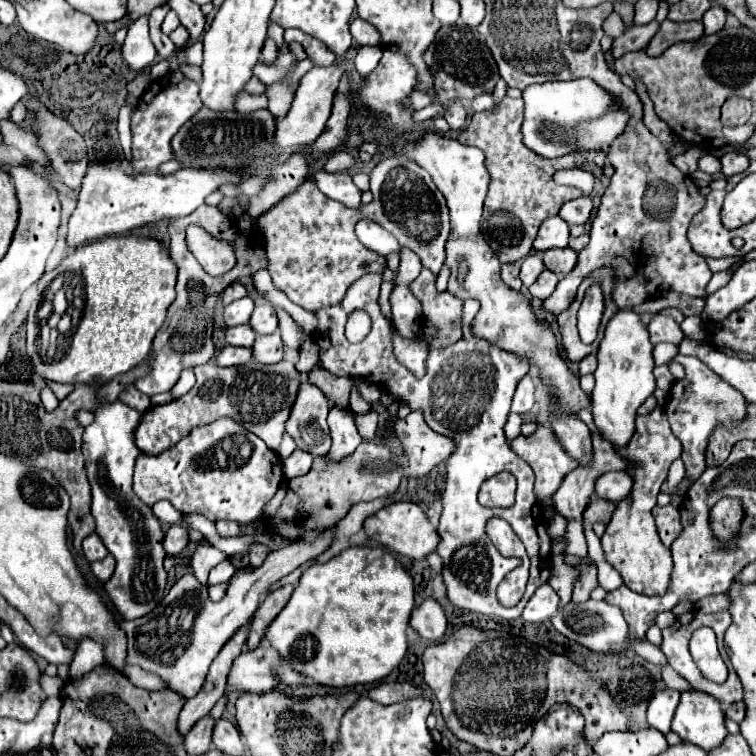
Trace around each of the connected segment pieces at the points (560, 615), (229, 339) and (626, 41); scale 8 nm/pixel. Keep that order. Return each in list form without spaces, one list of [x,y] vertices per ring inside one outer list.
[[[586,601],[586,603],[568,603],[562,607],[554,617],[552,625],[570,641],[576,641],[590,651],[596,653],[612,653],[616,649],[624,649],[624,643],[628,645],[628,625],[614,605],[608,605],[606,601]]]
[[[240,325],[240,327],[230,327],[226,331],[226,343],[228,345],[238,345],[238,347],[252,347],[256,339],[256,333],[250,325]]]
[[[650,21],[648,25],[642,25],[642,27],[636,27],[636,25],[634,25],[632,29],[626,29],[624,35],[620,35],[618,39],[614,39],[612,55],[618,59],[618,57],[622,57],[624,53],[646,49],[646,45],[650,43],[650,39],[656,35],[658,27],[660,27],[658,21]]]

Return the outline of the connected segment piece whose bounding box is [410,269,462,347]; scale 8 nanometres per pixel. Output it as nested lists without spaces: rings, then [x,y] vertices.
[[[422,269],[410,289],[422,303],[424,323],[438,329],[438,335],[430,345],[450,345],[452,341],[458,341],[462,337],[458,323],[458,319],[462,317],[462,301],[458,297],[452,297],[448,291],[438,293],[434,273],[428,269]]]

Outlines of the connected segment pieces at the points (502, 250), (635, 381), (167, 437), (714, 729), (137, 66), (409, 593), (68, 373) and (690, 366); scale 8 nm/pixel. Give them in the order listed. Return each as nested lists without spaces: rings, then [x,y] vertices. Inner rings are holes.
[[[504,97],[498,109],[474,113],[470,125],[462,129],[458,135],[460,143],[474,145],[482,149],[486,155],[486,165],[492,175],[492,181],[490,181],[488,197],[484,201],[482,229],[488,229],[490,243],[492,243],[490,247],[492,251],[496,251],[500,263],[516,263],[522,257],[530,255],[540,223],[552,215],[558,215],[560,207],[566,201],[582,197],[580,189],[558,185],[554,183],[552,175],[558,169],[566,169],[568,161],[588,159],[586,149],[576,149],[556,159],[544,159],[536,155],[522,143],[522,131],[520,131],[522,119],[524,119],[524,101]]]
[[[620,309],[606,327],[604,341],[598,351],[598,369],[594,371],[596,385],[592,391],[592,419],[594,409],[600,409],[600,421],[594,419],[594,425],[602,439],[614,447],[626,447],[636,431],[636,411],[638,407],[656,391],[654,379],[653,345],[648,339],[646,327],[640,323],[638,313]],[[624,361],[630,361],[630,367],[624,369]]]
[[[208,361],[206,365],[196,367],[194,373],[196,373],[196,383],[186,395],[170,401],[168,405],[150,407],[144,413],[140,425],[136,427],[136,445],[142,453],[158,455],[164,449],[176,445],[176,441],[180,441],[182,437],[186,437],[190,433],[190,429],[194,429],[198,425],[208,425],[220,417],[232,417],[234,421],[242,423],[244,429],[258,435],[272,451],[278,449],[278,445],[282,441],[284,425],[290,417],[290,409],[294,405],[294,399],[298,395],[298,387],[300,387],[300,375],[298,375],[294,363],[290,363],[290,361],[280,361],[276,365],[256,365],[254,363],[254,369],[250,369],[250,367],[220,367],[214,361]]]
[[[684,691],[676,709],[672,731],[702,749],[714,749],[728,735],[720,701],[702,691]]]
[[[138,17],[130,27],[122,45],[122,59],[132,73],[144,73],[156,63],[156,49],[148,37],[148,17]]]
[[[348,547],[348,549],[340,551],[336,557],[332,557],[328,563],[324,563],[324,565],[314,563],[302,573],[300,585],[294,589],[288,605],[282,609],[282,613],[276,617],[276,621],[272,621],[272,625],[268,627],[268,633],[266,633],[264,641],[268,641],[272,647],[276,647],[286,661],[294,661],[292,667],[296,671],[308,675],[316,683],[332,685],[332,687],[348,687],[348,685],[358,685],[358,683],[372,683],[372,681],[378,681],[378,679],[386,677],[402,661],[402,657],[406,653],[406,627],[408,627],[408,619],[410,619],[412,609],[414,609],[414,579],[396,561],[394,553],[390,553],[384,547]]]
[[[120,235],[80,245],[80,249],[74,249],[52,273],[58,275],[68,271],[74,275],[80,273],[86,285],[86,305],[78,329],[74,331],[74,341],[60,361],[48,363],[42,359],[36,347],[36,339],[40,337],[40,317],[36,313],[44,307],[42,299],[38,299],[25,321],[26,355],[44,379],[78,385],[92,383],[94,377],[100,375],[102,381],[108,383],[114,375],[134,369],[148,357],[152,339],[162,327],[166,311],[176,297],[176,263],[158,239]]]
[[[678,355],[676,361],[684,367],[686,375],[684,375],[684,379],[674,381],[674,385],[668,393],[666,405],[664,405],[664,413],[670,421],[674,437],[682,443],[680,459],[686,465],[686,477],[694,483],[706,469],[706,447],[708,447],[708,441],[710,441],[714,429],[718,429],[718,427],[724,427],[726,431],[736,429],[746,419],[748,399],[736,387],[728,385],[720,375],[716,375],[698,357]],[[712,401],[720,401],[720,409],[716,409],[716,405],[712,405]]]

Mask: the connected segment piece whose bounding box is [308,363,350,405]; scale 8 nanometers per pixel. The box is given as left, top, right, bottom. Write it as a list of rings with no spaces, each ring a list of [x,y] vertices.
[[[318,363],[308,375],[308,379],[316,383],[330,401],[336,401],[336,405],[348,405],[348,397],[350,397],[348,377],[332,377],[332,373],[324,373],[324,369],[320,369],[320,363]]]

